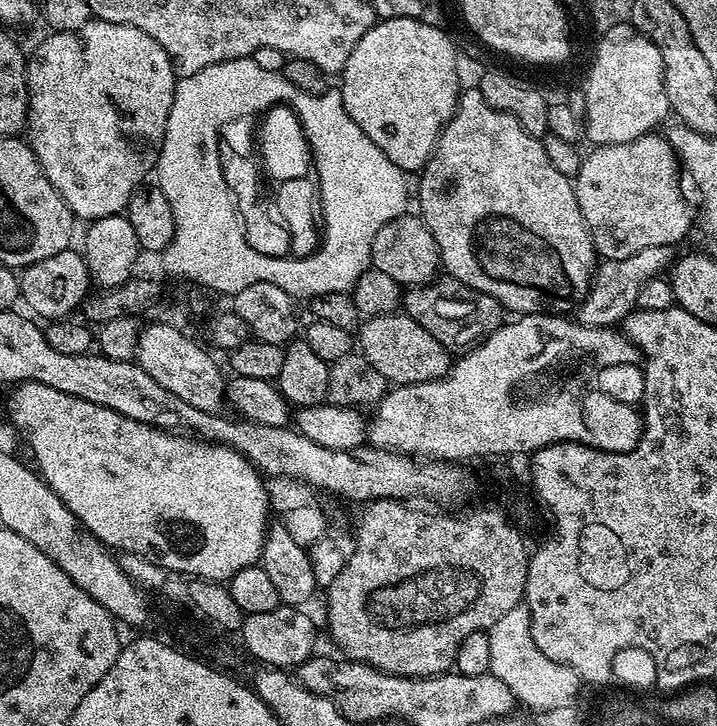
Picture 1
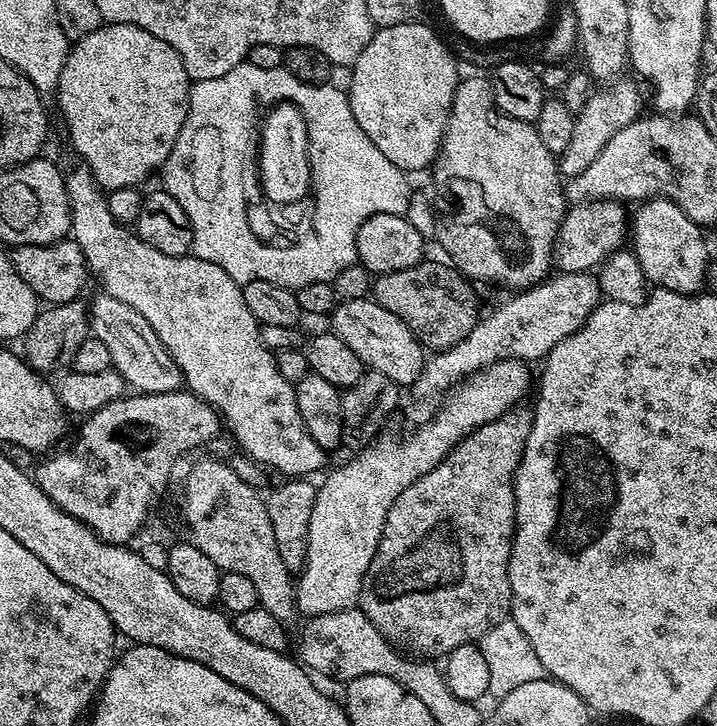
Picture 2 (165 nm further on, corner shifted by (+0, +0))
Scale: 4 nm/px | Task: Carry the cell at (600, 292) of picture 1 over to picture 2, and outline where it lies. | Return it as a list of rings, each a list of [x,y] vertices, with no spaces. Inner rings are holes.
[[[592,272],[552,274],[532,288],[525,288],[509,296],[512,297],[505,304],[498,305],[489,316],[487,313],[483,318],[477,320],[474,330],[470,330],[470,334],[466,334],[466,338],[462,338],[462,342],[437,351],[425,359],[424,369],[421,370],[420,377],[417,378],[414,385],[414,391],[416,391],[418,399],[437,399],[436,401],[439,401],[441,397],[451,392],[464,377],[473,376],[476,372],[481,372],[483,368],[499,360],[543,361],[548,352],[554,350],[554,346],[558,346],[558,342],[562,342],[562,338],[573,336],[583,326],[586,318],[590,316],[593,310],[596,309],[596,305],[601,303],[602,300],[600,281]]]

